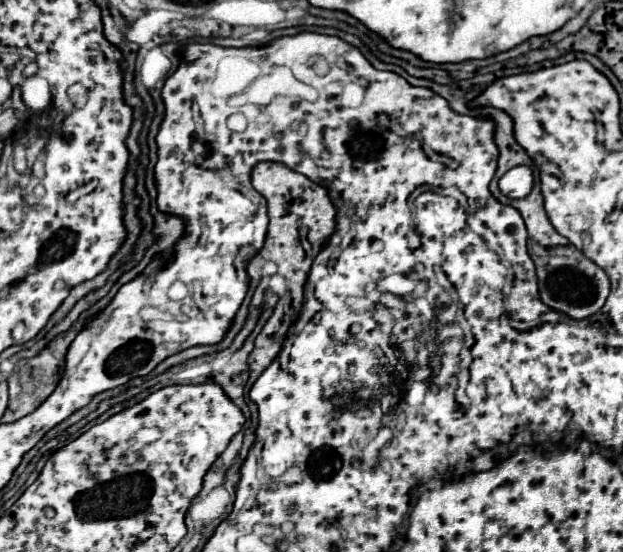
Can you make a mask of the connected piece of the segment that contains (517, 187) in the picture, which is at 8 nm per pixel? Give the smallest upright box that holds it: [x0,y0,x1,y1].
[500,165,534,199]

